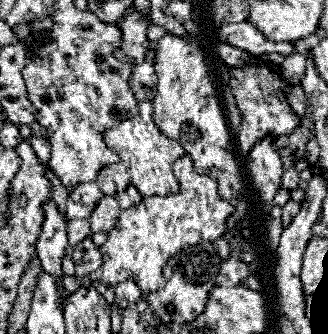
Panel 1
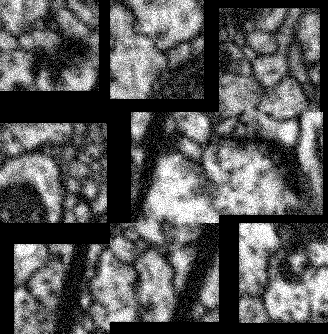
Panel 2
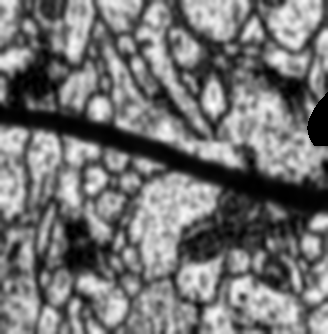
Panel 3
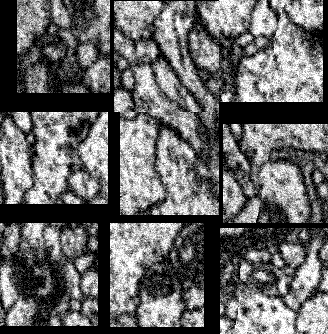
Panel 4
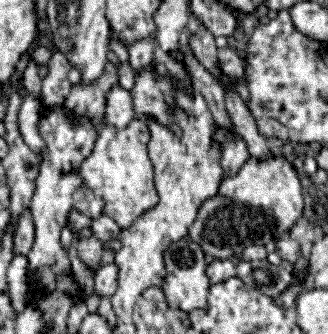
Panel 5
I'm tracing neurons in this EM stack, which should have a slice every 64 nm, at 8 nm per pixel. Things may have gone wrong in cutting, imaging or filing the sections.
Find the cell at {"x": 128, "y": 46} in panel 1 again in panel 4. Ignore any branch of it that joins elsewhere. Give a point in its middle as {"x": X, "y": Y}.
{"x": 104, "y": 77}

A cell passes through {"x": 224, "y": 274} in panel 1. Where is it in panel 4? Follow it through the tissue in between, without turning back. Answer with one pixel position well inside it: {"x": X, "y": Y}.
{"x": 197, "y": 296}

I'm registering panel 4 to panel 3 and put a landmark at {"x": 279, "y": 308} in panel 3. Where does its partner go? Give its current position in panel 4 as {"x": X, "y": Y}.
{"x": 265, "y": 309}

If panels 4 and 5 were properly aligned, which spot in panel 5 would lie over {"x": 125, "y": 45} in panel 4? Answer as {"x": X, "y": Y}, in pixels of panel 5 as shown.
{"x": 123, "y": 43}

